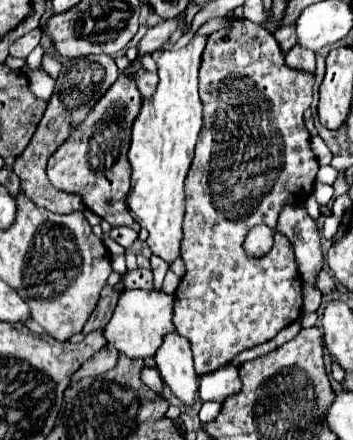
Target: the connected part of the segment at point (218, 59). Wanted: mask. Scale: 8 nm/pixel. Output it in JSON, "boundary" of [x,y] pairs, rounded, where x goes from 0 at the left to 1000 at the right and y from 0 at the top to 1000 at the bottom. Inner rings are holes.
{"boundary":[[[666,39],[649,52],[649,61],[620,66],[620,70],[592,80],[581,116],[575,116],[569,157],[564,157],[564,216],[569,216],[569,230],[575,230],[575,293],[564,302],[552,357],[547,357],[535,398],[524,407],[524,498],[518,498],[518,548],[513,548],[513,575],[547,575],[547,625],[530,625],[530,616],[524,616],[513,643],[507,643],[501,661],[496,661],[490,734],[496,734],[501,757],[518,761],[524,770],[535,770],[535,780],[541,780],[558,852],[581,852],[581,848],[598,848],[598,843],[654,825],[654,816],[671,811],[683,798],[711,793],[722,784],[739,784],[739,780],[773,770],[802,743],[824,739],[847,720],[847,711],[853,711],[853,630],[841,620],[836,584],[830,584],[830,570],[824,570],[824,557],[819,557],[813,539],[796,534],[796,530],[779,530],[773,566],[751,584],[734,584],[734,589],[700,584],[683,557],[688,557],[688,543],[694,543],[694,534],[700,534],[700,525],[711,516],[722,516],[734,507],[751,507],[768,520],[779,520],[785,489],[807,470],[807,461],[813,466],[819,461],[853,466],[881,443],[904,370],[898,370],[892,348],[875,334],[875,298],[864,293],[864,280],[858,280],[858,257],[875,248],[881,225],[887,225],[887,170],[819,157],[807,148],[807,134],[796,125],[796,111],[785,102],[779,84],[768,75],[751,75],[751,66],[728,66],[728,57],[717,57],[705,43]],[[581,575],[626,575],[626,589],[615,580],[609,580],[609,589],[581,589]]]}

